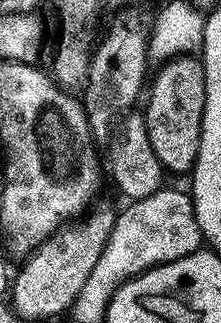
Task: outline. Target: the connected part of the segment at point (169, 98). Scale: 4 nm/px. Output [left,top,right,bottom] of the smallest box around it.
[144,55,204,172]

